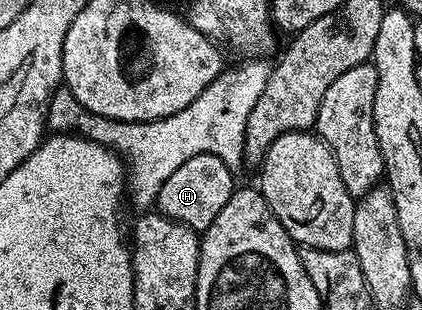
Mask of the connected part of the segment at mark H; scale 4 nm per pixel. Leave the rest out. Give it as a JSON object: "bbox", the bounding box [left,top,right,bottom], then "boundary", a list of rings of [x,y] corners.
{"bbox":[156,155,235,231],"boundary":[[[195,155],[195,159],[187,159],[179,171],[171,174],[171,179],[159,187],[156,208],[164,217],[183,223],[187,227],[203,231],[215,223],[215,215],[223,211],[227,199],[231,199],[235,188],[235,175],[225,166],[223,159],[215,155]]]}

